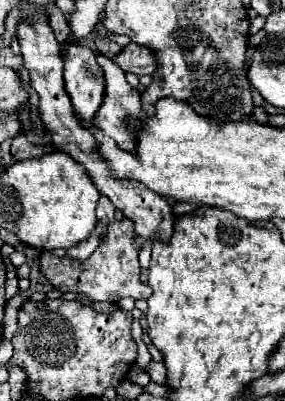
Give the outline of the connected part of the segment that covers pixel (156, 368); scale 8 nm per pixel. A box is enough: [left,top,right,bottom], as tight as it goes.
[146,362,166,384]

